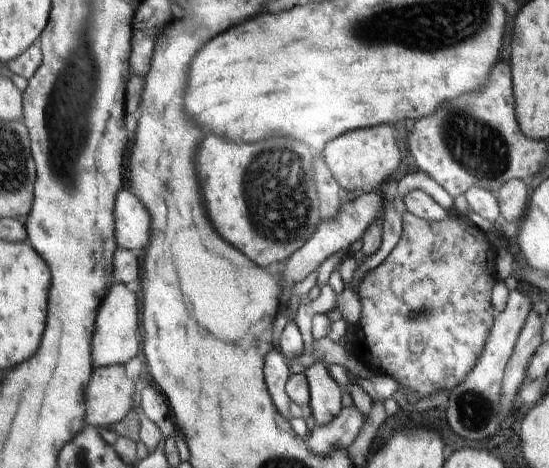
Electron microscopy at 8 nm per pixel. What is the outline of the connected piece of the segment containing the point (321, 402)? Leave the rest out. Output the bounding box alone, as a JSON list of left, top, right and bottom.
[304,362,343,425]

